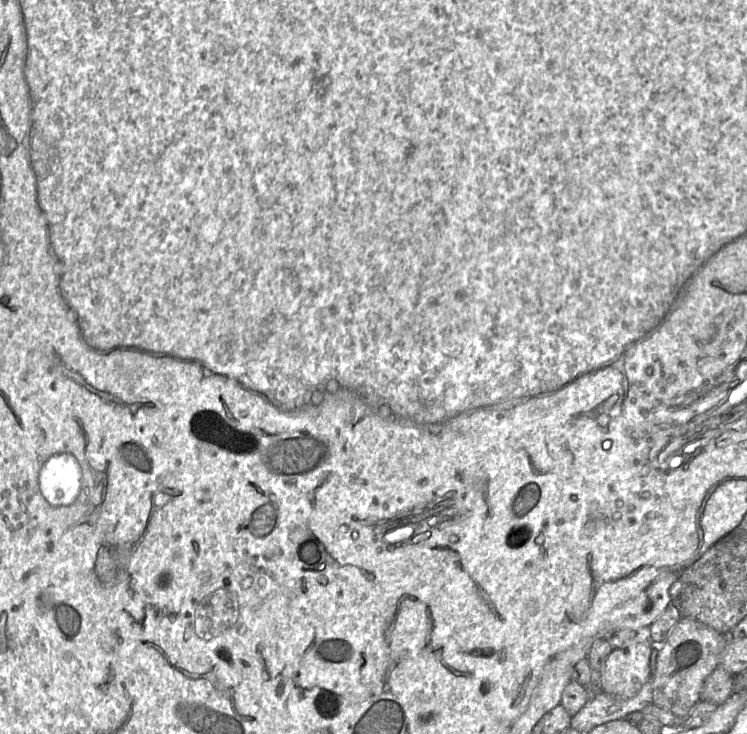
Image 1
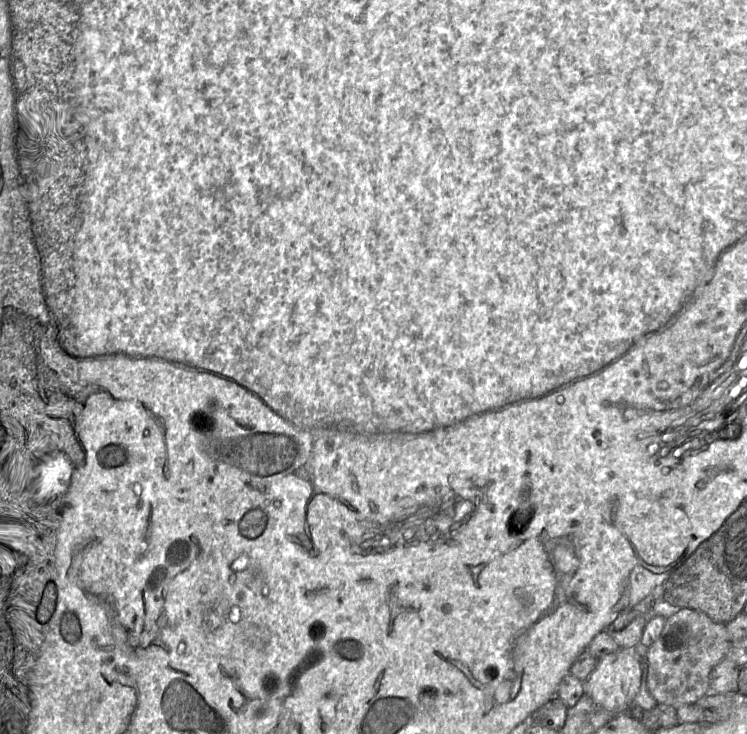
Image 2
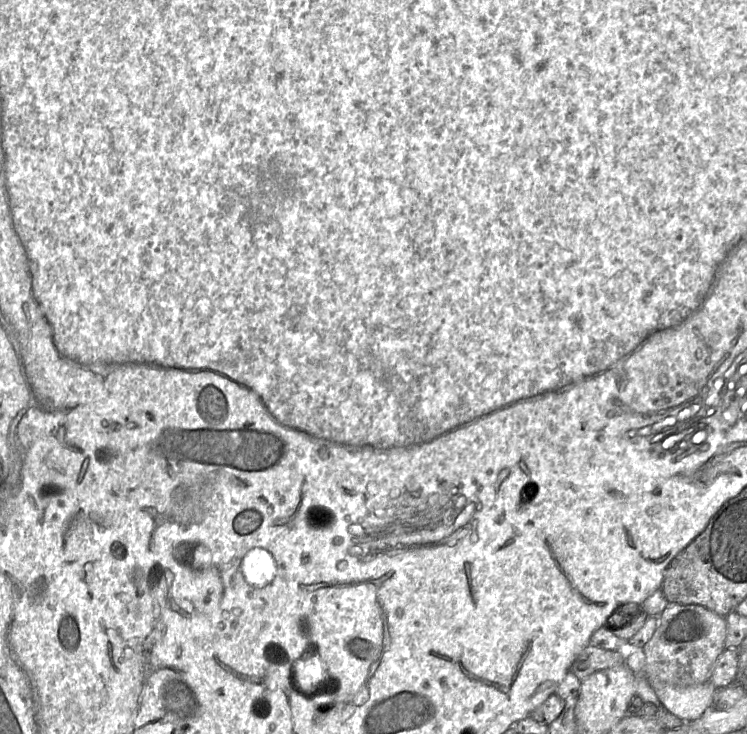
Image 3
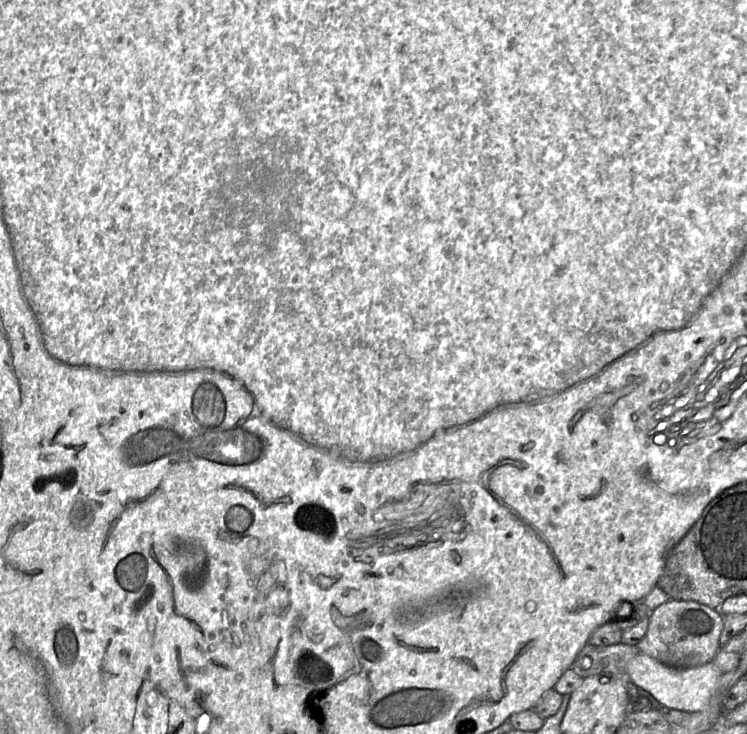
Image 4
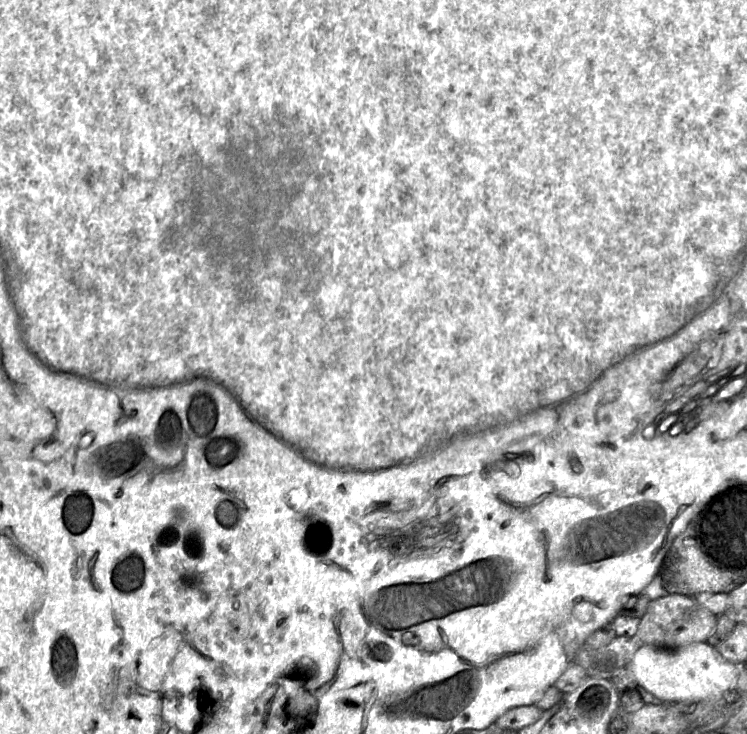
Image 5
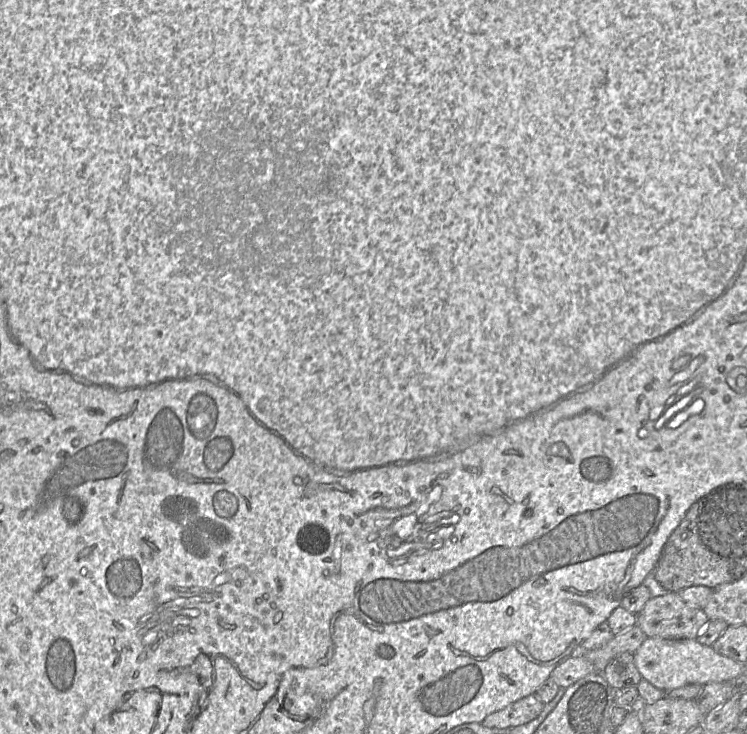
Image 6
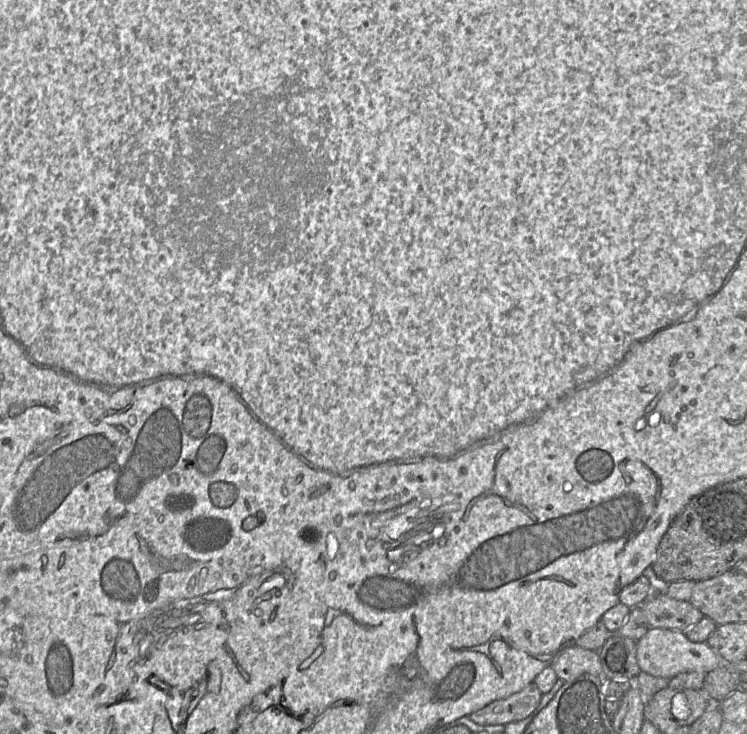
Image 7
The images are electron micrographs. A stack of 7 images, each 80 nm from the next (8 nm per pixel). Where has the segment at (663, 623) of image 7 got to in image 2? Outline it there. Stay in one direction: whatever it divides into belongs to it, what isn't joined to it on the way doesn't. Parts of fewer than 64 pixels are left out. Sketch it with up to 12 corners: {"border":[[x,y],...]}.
{"border":[[669,611],[647,648],[658,704],[695,704],[730,649],[726,624]]}

